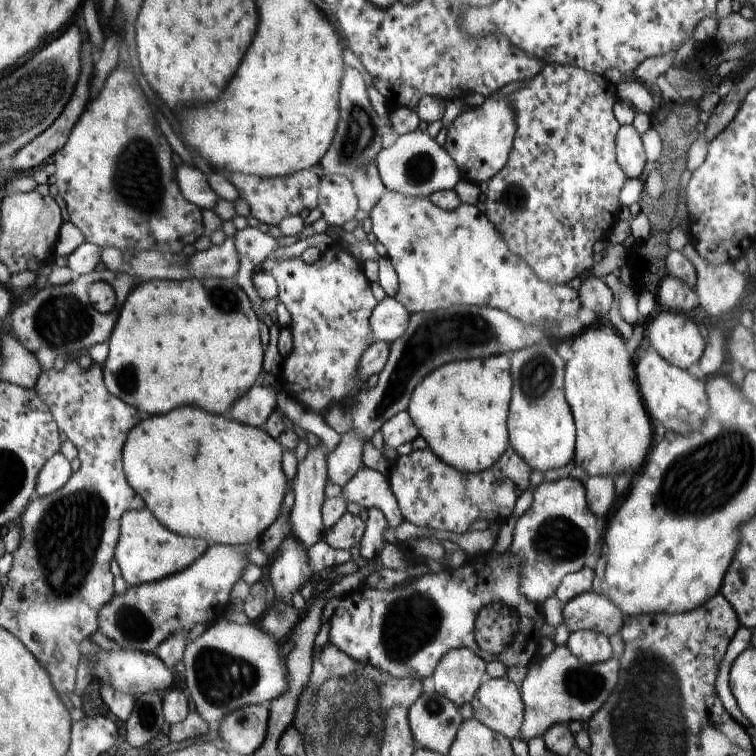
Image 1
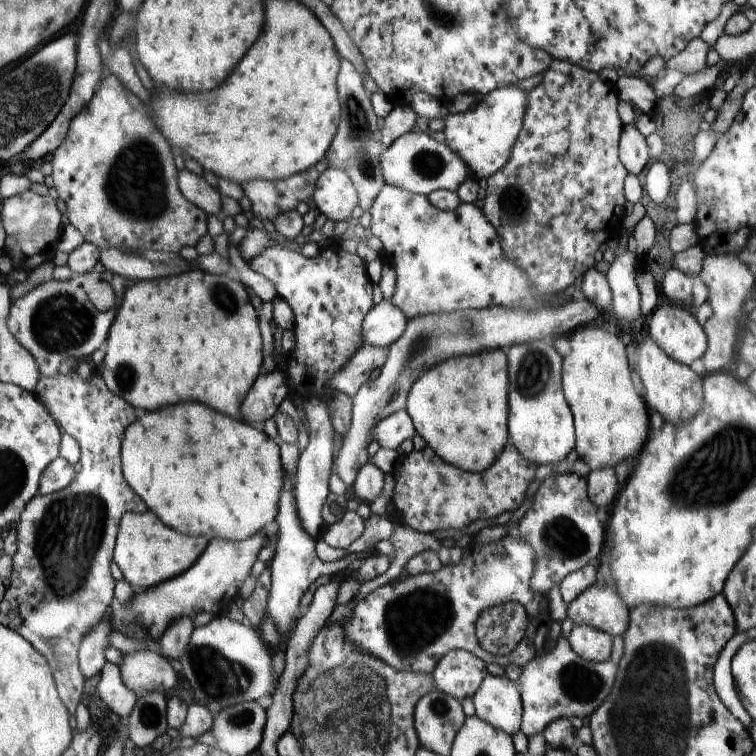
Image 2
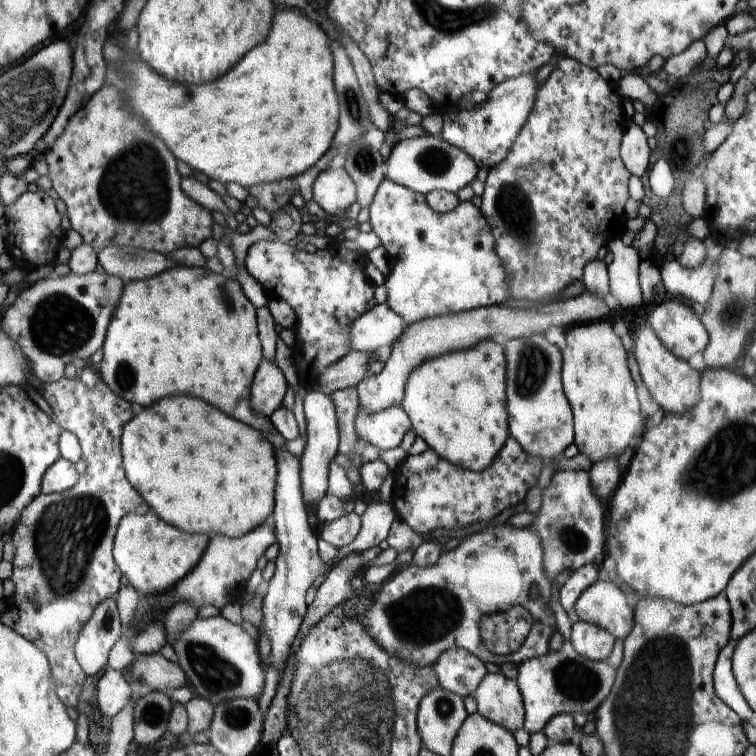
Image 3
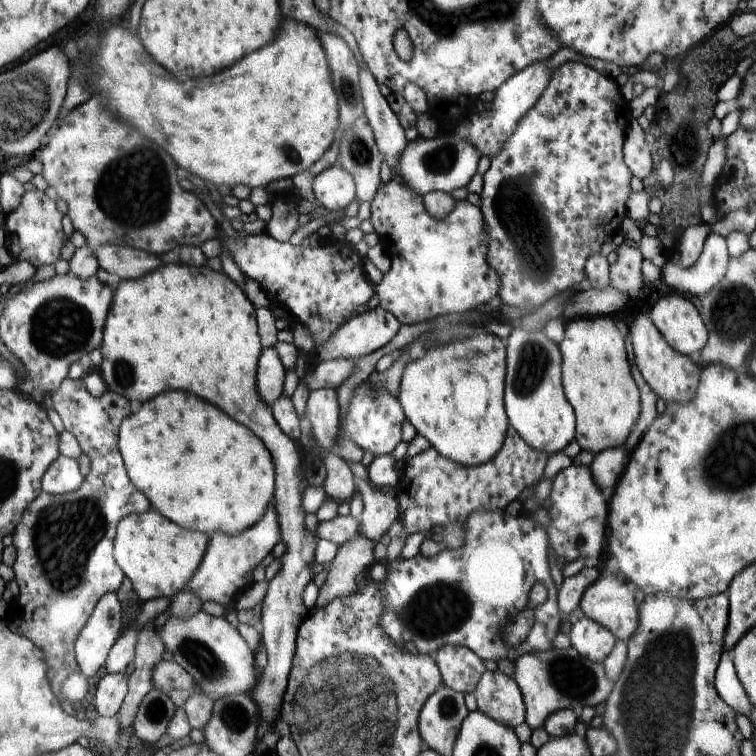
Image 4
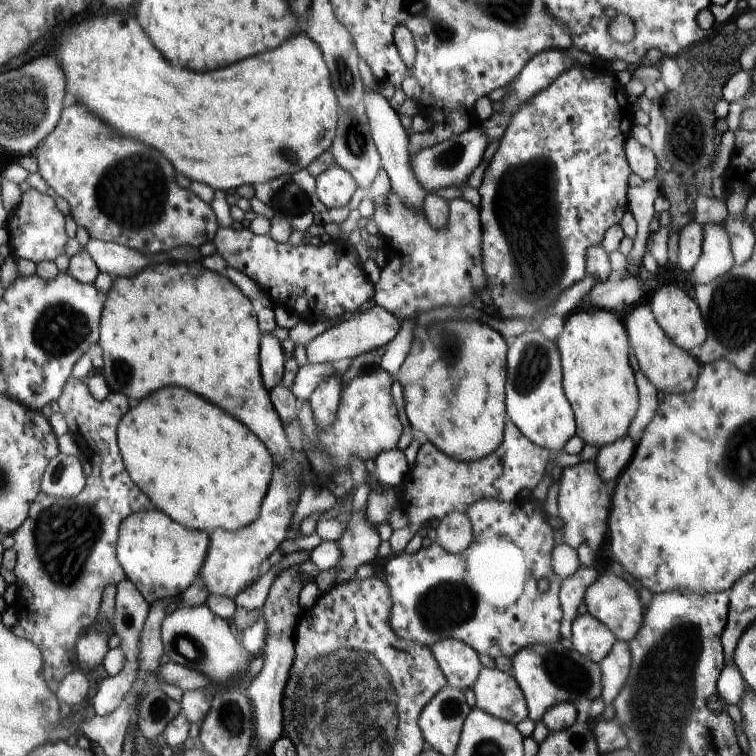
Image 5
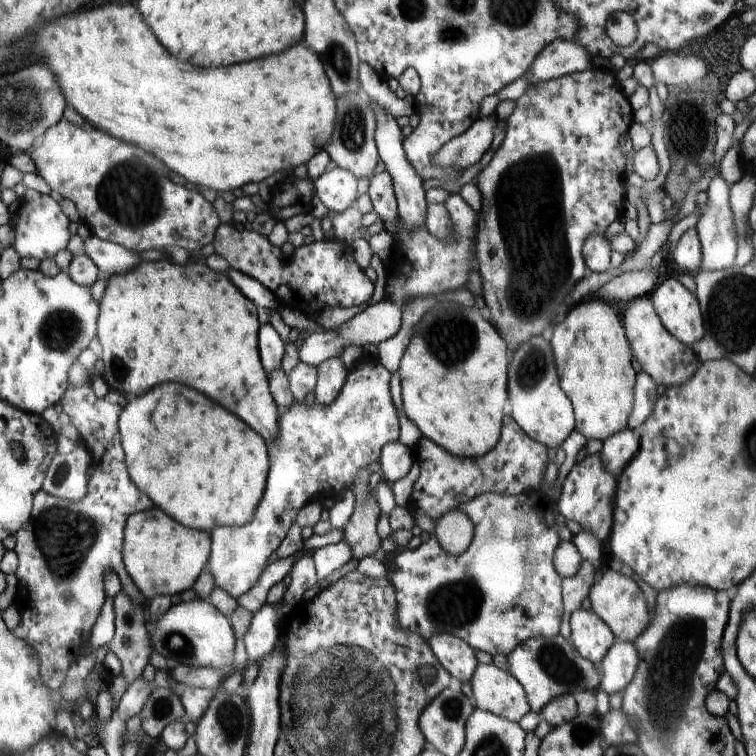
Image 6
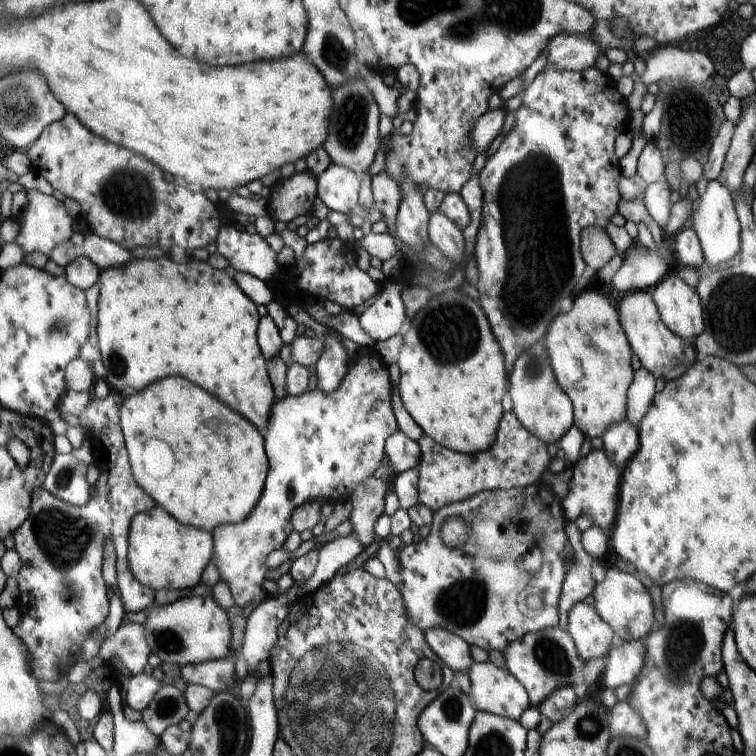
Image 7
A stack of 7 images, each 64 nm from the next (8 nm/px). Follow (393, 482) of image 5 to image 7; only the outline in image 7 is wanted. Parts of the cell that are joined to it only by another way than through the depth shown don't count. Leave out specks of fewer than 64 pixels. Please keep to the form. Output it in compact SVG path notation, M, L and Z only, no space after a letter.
M394 432L387 440L387 466L390 467L390 479L396 475L416 468L420 464L420 446L416 440L408 438L403 432Z

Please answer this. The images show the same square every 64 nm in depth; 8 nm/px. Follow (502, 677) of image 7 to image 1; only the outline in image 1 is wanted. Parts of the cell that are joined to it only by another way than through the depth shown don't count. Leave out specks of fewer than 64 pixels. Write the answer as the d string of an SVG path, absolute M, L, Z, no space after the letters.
M486 678L472 699L472 718L509 739L518 737L526 710L520 693L513 682L508 682L508 678Z

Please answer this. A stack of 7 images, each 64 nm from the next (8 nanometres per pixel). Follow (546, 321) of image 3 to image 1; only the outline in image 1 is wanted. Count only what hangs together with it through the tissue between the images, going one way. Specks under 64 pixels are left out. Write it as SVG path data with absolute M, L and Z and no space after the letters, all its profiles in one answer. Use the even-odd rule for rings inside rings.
M465 304L410 314L404 334L389 346L389 355L384 368L372 382L369 382L356 396L356 404L351 408L353 422L347 433L341 435L339 444L327 454L327 482L342 488L364 467L362 449L364 440L371 440L374 432L395 414L406 411L418 383L438 366L450 361L484 358L496 354L515 353L524 346L536 344L544 332L526 324L516 322L505 312L490 307ZM522 334L522 340L520 340Z

